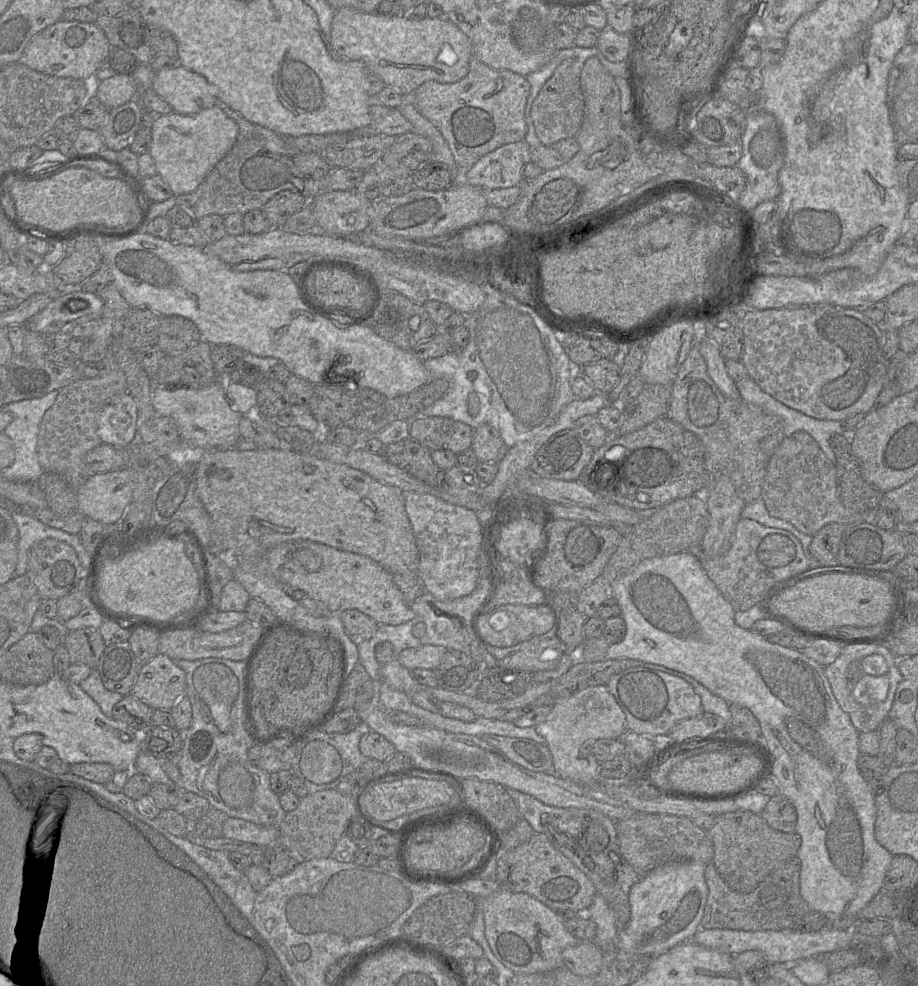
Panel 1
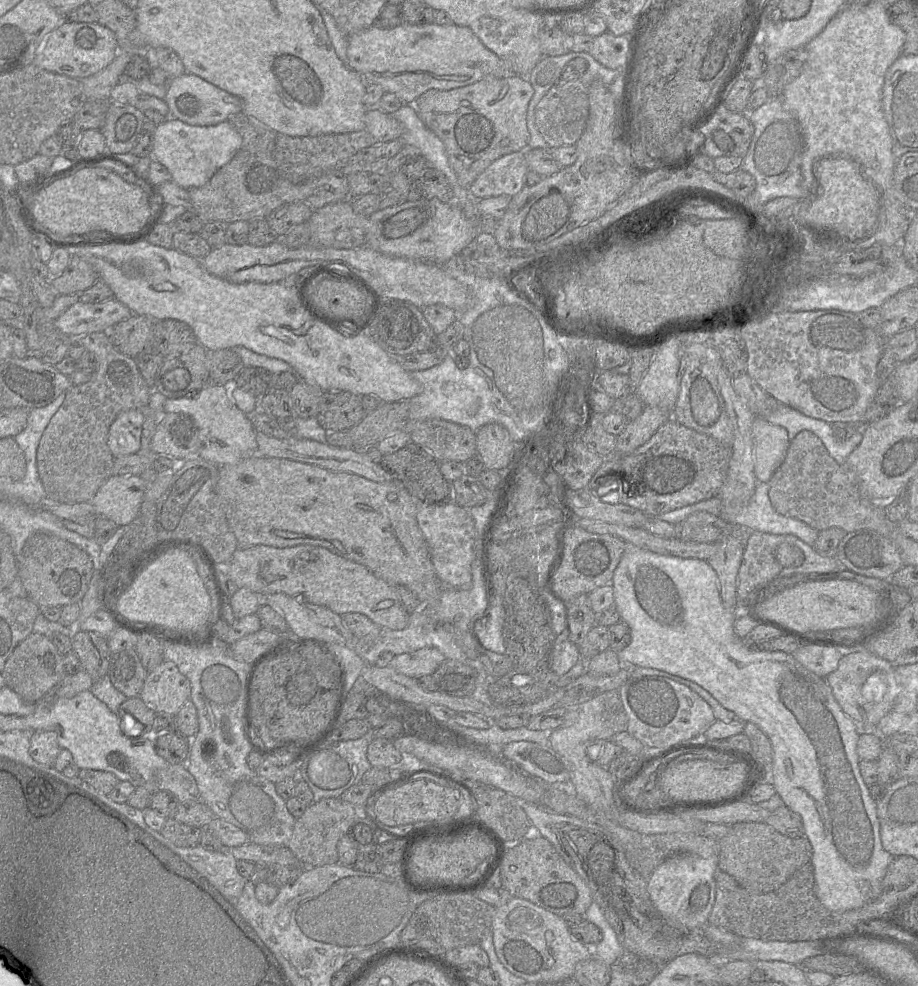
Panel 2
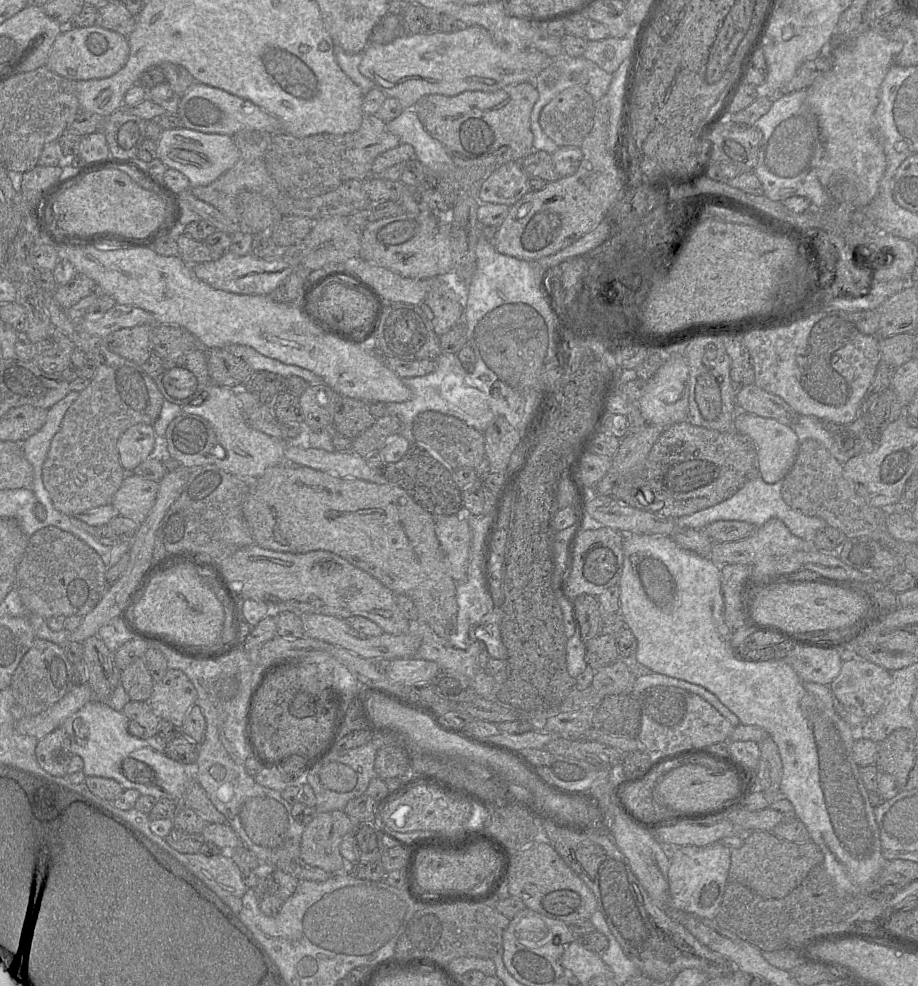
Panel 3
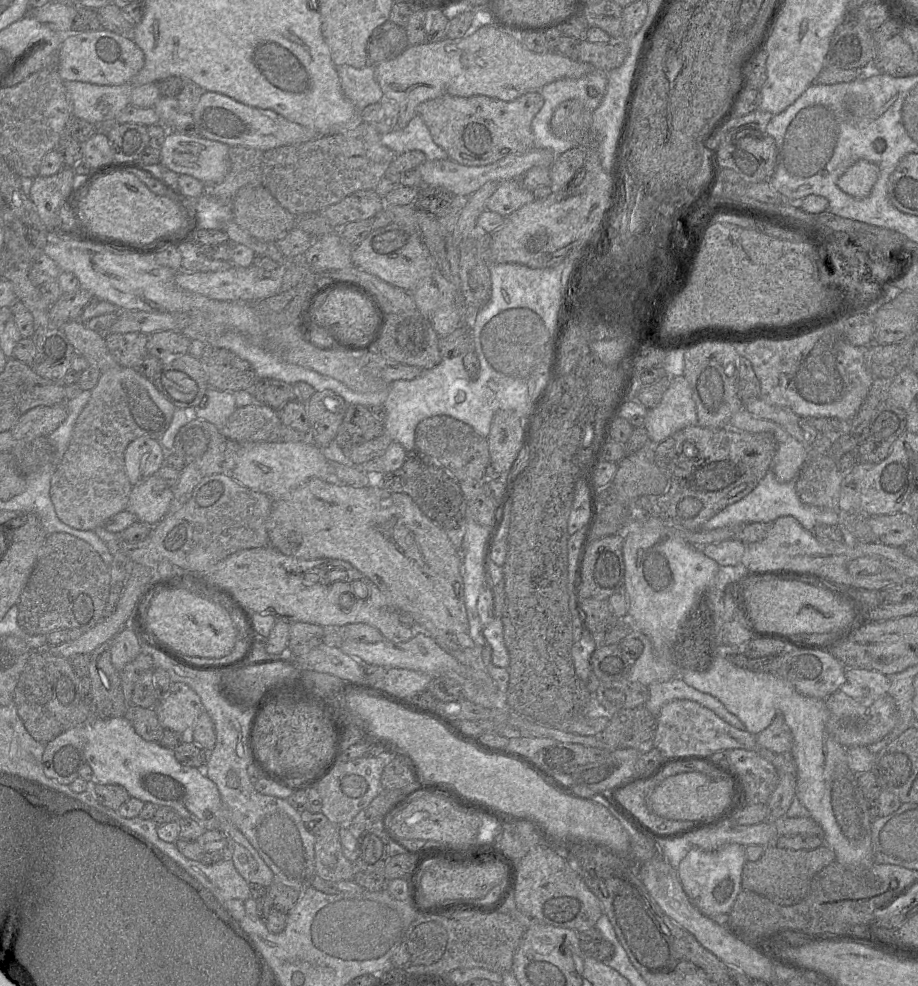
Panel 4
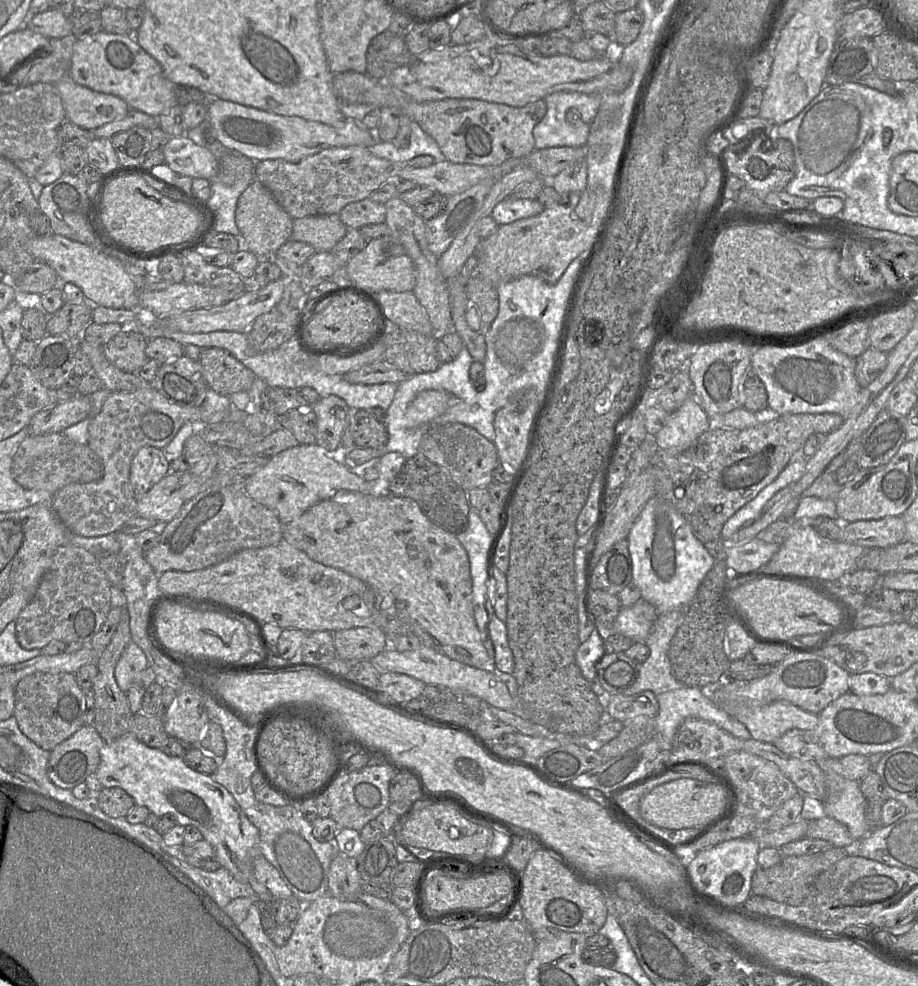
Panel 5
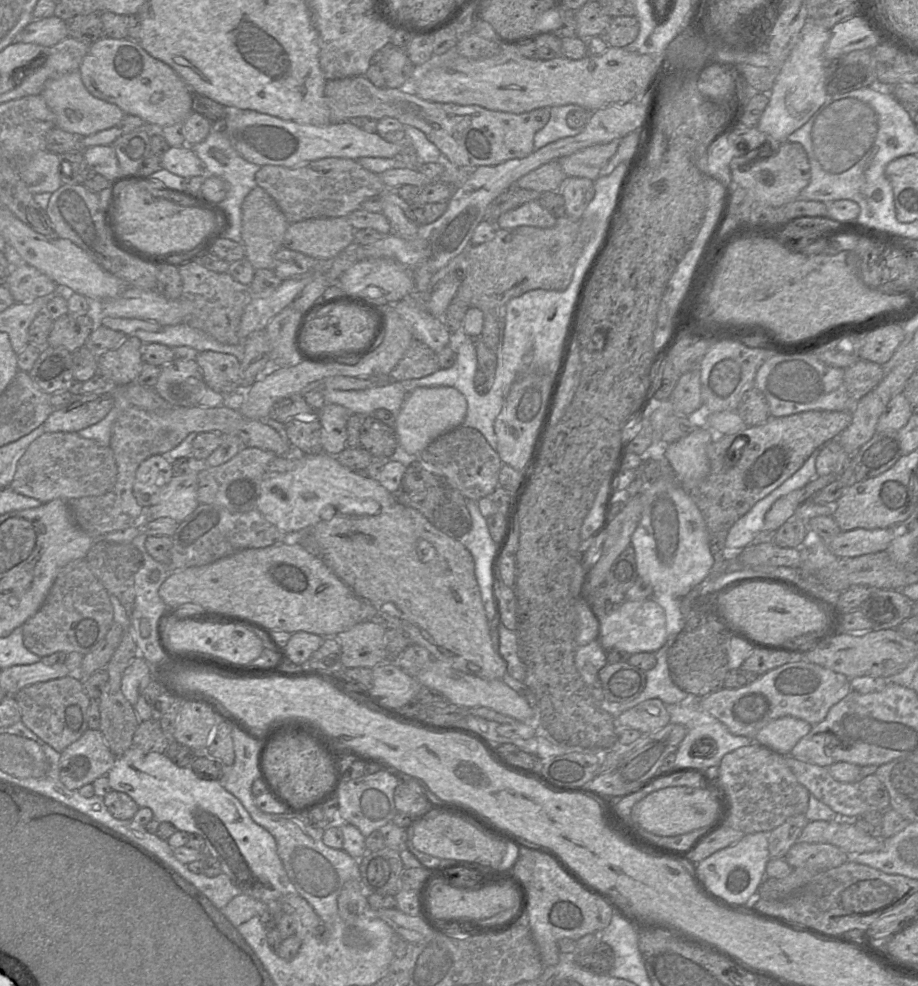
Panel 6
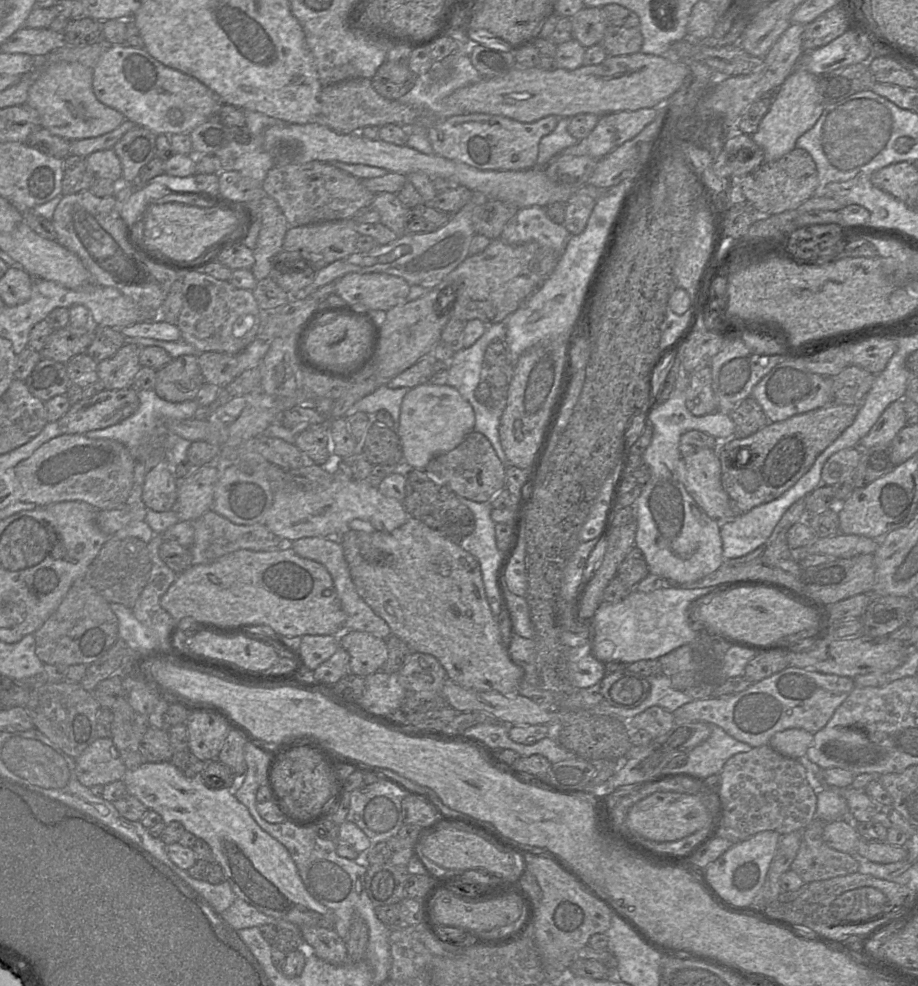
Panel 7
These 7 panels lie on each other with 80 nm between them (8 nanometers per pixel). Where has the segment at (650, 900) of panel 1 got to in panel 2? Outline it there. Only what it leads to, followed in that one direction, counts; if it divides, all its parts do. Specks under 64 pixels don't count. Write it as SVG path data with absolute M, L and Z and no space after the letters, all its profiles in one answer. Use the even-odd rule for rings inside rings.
M678 854L670 856L660 863L647 879L647 889L650 899L666 919L679 923L689 931L701 931L708 923L716 897L715 872L718 869L718 856L703 858L692 854Z

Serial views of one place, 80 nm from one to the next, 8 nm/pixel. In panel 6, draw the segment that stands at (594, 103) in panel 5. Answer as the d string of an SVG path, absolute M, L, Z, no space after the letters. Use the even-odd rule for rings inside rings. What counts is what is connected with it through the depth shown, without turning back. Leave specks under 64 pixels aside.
M576 104L551 107L548 123L534 136L535 150L541 149L542 147L560 139L573 137L581 133L582 129L571 128L567 122L568 114L577 110L585 110L590 113L591 117L595 113L595 111L585 109Z

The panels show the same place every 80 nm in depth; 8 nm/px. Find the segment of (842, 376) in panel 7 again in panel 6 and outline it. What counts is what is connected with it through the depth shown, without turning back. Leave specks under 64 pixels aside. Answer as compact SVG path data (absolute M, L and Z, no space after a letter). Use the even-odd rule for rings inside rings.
M859 359L845 369L844 384L849 396L857 402L875 388L882 377L882 365Z

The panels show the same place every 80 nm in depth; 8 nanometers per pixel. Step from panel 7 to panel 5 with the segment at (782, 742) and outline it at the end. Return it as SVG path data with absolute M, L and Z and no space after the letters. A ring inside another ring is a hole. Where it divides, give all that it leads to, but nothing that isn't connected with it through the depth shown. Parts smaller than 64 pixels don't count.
M775 701L761 706L741 706L734 718L747 727L755 740L774 744L777 739L791 729L813 729L818 724L819 714L805 711L786 701Z

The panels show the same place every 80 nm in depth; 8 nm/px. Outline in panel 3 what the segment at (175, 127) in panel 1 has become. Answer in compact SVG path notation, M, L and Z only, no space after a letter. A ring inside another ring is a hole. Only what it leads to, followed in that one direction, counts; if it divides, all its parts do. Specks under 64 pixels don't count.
M179 126L162 131L157 142L157 159L185 175L191 187L199 187L208 186L231 169L239 159L239 150L230 135L202 133Z

